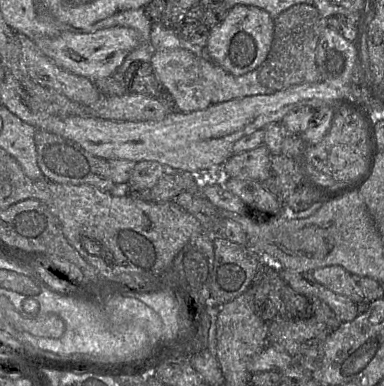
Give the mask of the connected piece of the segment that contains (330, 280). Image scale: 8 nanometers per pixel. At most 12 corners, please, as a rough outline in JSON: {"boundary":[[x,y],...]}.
{"boundary":[[339,265],[315,269],[317,283],[355,304],[364,301],[353,275]]}

